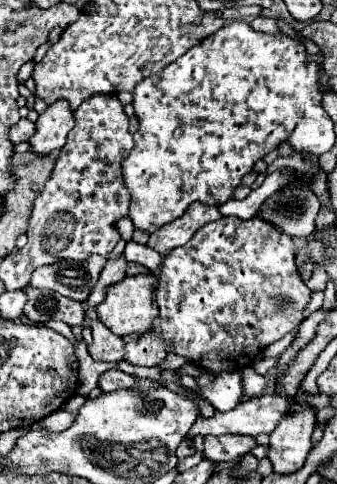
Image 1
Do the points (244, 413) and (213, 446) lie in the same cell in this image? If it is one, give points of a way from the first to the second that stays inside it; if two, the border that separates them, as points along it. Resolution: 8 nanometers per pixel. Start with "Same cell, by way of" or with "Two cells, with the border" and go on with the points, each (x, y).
Two cells, with the border (204, 437), (207, 437), (208, 435), (220, 436), (227, 434), (247, 435), (255, 437)

